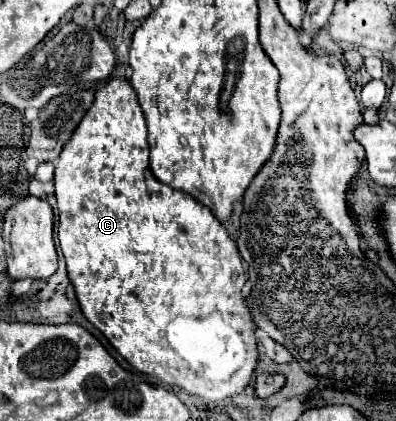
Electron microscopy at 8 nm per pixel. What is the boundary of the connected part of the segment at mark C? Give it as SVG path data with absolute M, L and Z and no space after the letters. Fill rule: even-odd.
M111 79L101 89L95 91L95 101L91 109L85 113L81 123L77 125L71 139L63 145L61 155L55 161L55 197L59 205L59 245L67 261L67 273L75 287L81 311L85 317L109 339L109 343L141 373L151 375L167 385L179 385L185 393L203 397L207 403L219 403L223 397L241 393L255 367L257 367L257 339L255 339L255 323L249 313L249 305L245 305L245 299L241 295L241 289L245 285L245 269L243 261L239 257L235 241L229 237L225 227L215 219L215 215L209 211L209 207L201 205L197 199L193 199L189 193L181 189L173 189L151 173L149 169L149 145L147 145L147 123L143 109L137 101L137 93L131 87L127 79Z

